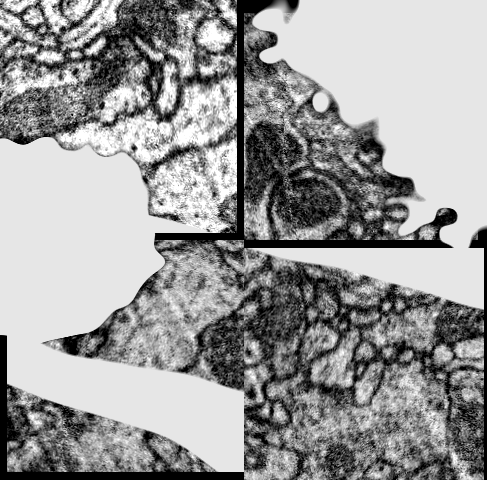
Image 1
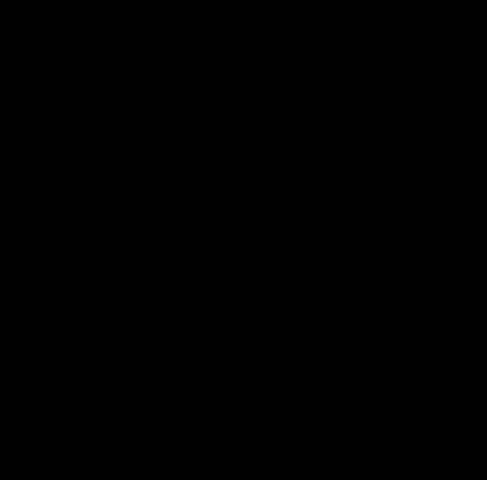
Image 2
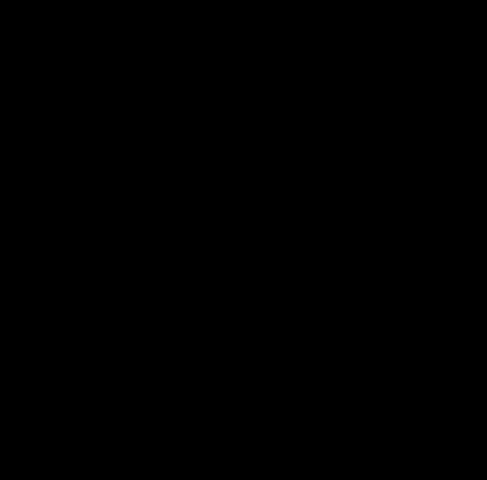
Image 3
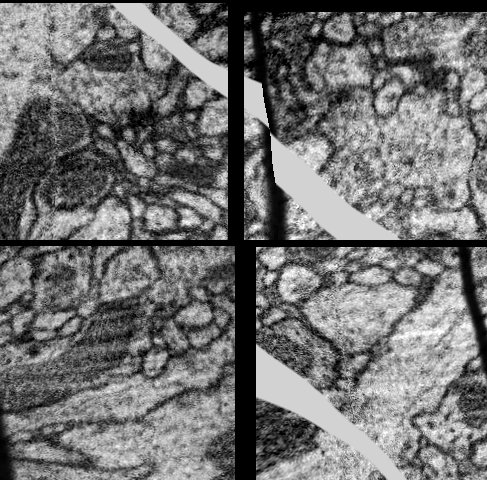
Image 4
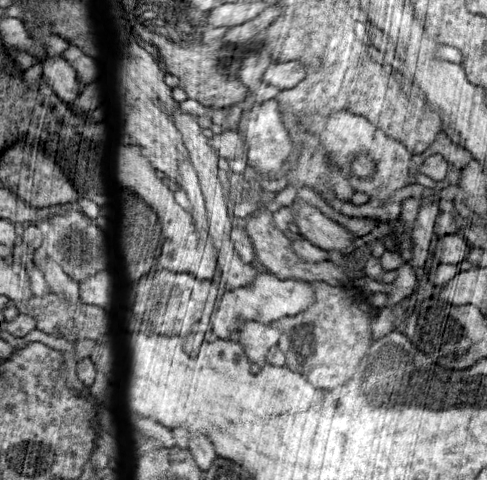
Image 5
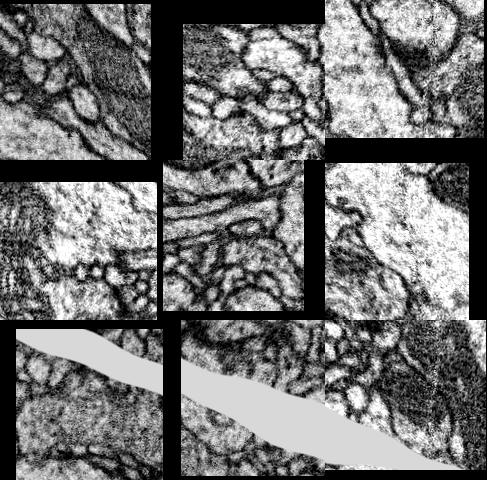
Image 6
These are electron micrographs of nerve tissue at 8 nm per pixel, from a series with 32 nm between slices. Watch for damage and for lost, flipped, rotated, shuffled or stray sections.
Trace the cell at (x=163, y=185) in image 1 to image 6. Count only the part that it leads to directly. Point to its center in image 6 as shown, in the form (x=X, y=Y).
(x=7, y=153)

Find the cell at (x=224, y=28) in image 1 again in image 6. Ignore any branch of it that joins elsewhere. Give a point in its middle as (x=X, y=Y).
(x=41, y=48)

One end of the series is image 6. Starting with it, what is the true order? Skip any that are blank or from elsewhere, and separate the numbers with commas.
6, 5, 4, 1

